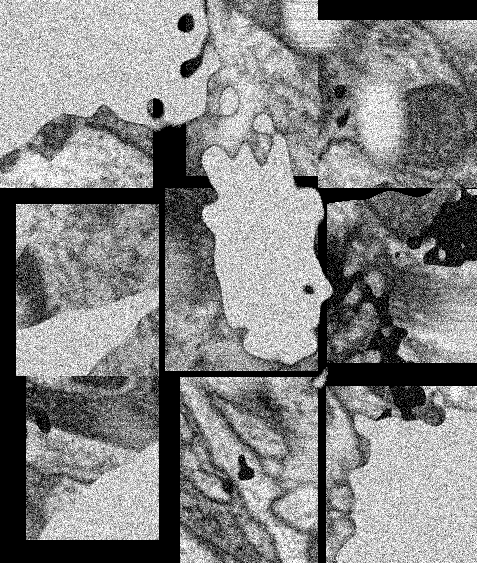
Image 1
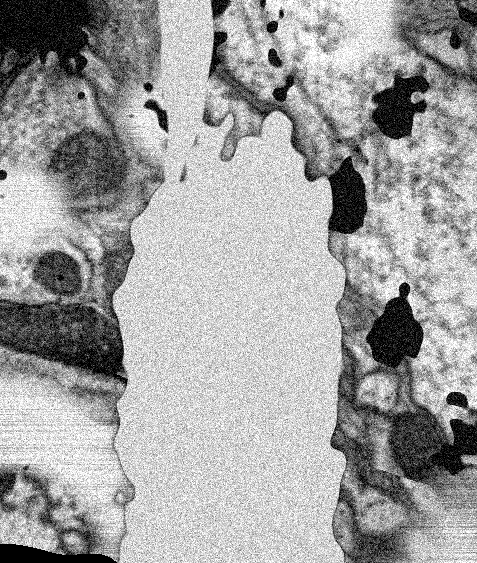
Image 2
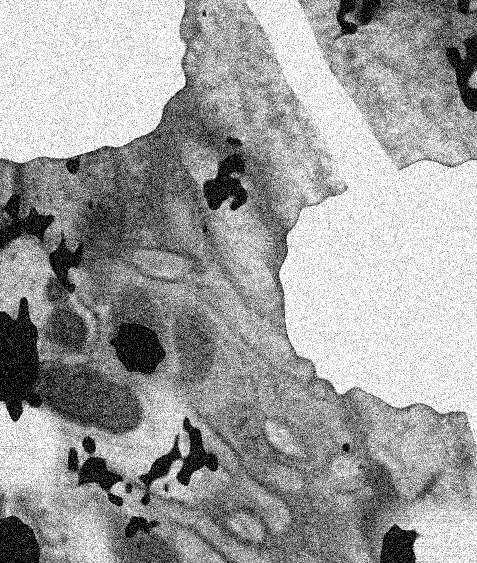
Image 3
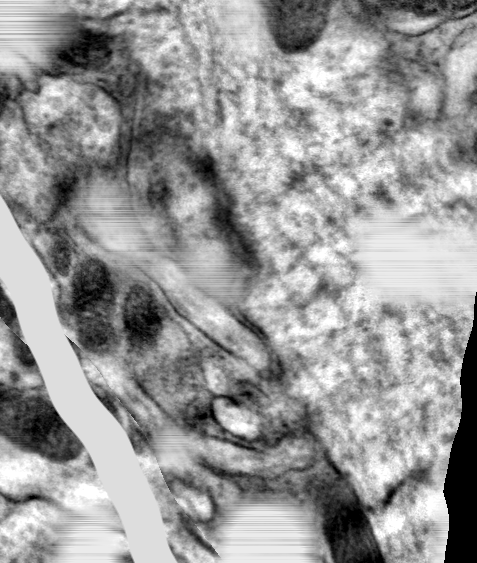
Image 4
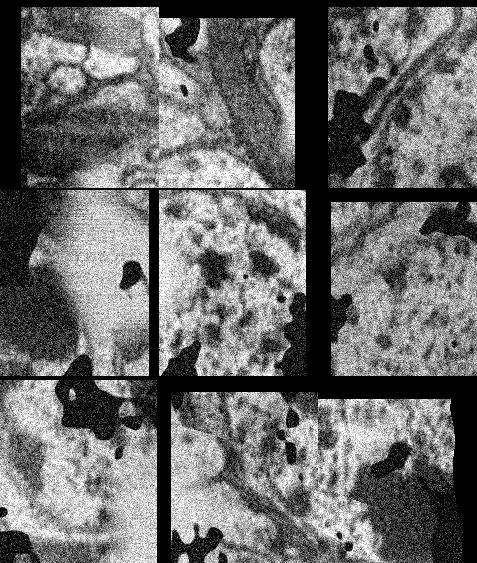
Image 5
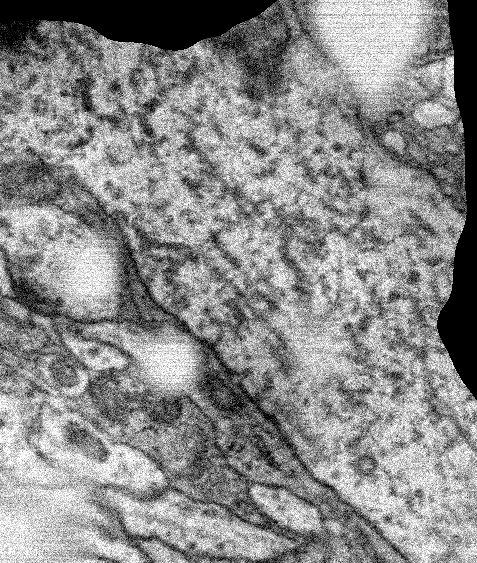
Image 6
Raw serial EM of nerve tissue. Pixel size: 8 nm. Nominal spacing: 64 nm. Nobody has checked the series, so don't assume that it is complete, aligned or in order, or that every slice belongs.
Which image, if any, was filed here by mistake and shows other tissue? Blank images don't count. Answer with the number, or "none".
5

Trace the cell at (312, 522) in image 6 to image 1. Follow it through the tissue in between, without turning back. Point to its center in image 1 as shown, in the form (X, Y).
(212, 487)

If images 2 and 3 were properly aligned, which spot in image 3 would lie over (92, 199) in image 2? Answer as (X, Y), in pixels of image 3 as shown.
(105, 262)

